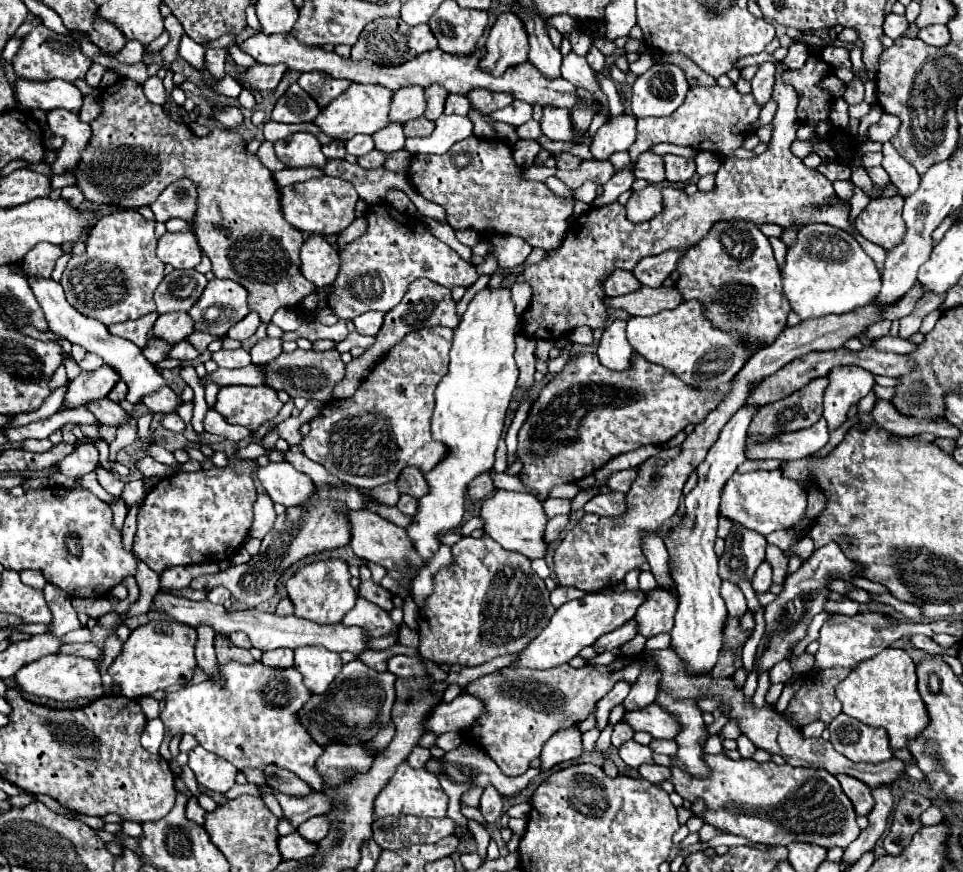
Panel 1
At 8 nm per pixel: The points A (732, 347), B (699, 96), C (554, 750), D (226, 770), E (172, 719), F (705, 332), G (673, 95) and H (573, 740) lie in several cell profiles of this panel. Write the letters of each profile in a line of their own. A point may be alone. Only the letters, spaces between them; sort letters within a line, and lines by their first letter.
A F
B
C H
D
E
G

